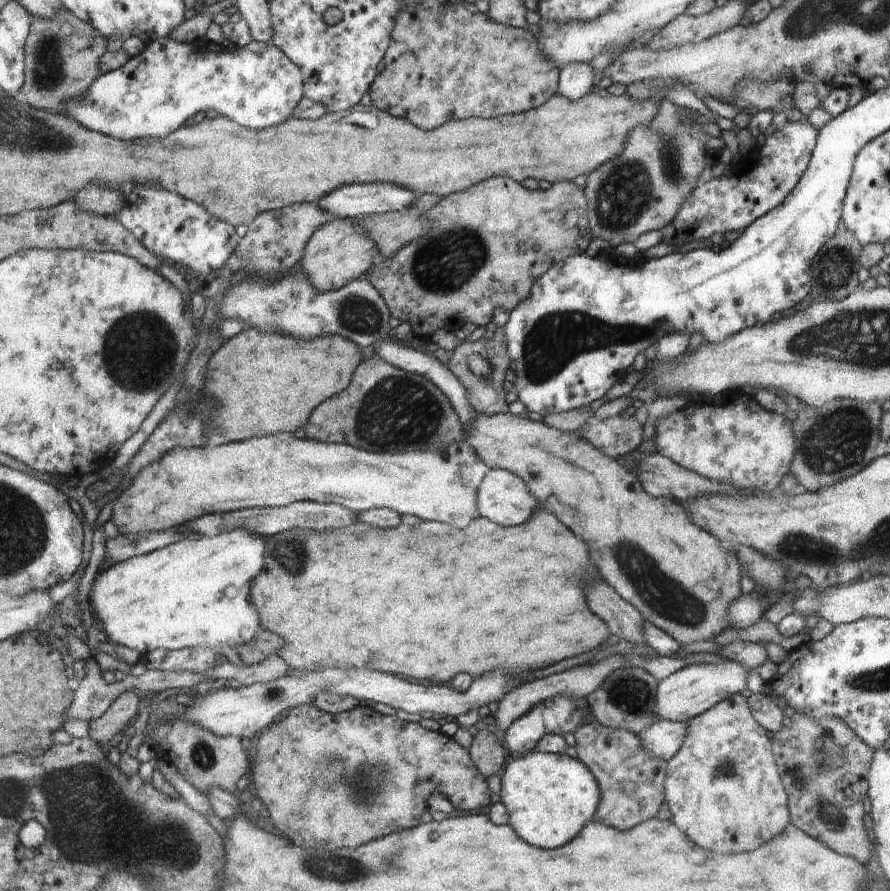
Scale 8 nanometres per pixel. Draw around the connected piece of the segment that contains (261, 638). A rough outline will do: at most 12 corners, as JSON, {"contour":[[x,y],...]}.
{"contour":[[260,628],[252,641],[236,647],[252,665],[277,655],[284,640]]}

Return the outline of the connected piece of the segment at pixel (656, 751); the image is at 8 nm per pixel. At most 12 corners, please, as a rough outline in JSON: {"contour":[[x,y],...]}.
{"contour":[[662,719],[640,734],[648,754],[667,762],[688,723]]}

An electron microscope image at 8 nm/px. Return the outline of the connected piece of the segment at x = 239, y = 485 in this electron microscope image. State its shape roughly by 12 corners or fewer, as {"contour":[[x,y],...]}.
{"contour":[[274,433],[178,447],[124,488],[122,534],[293,502],[466,528],[466,441],[371,453]]}

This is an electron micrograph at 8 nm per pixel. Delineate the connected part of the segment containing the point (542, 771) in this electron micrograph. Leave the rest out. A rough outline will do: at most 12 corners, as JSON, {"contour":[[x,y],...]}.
{"contour":[[566,753],[516,756],[501,802],[524,842],[560,848],[602,790]]}

